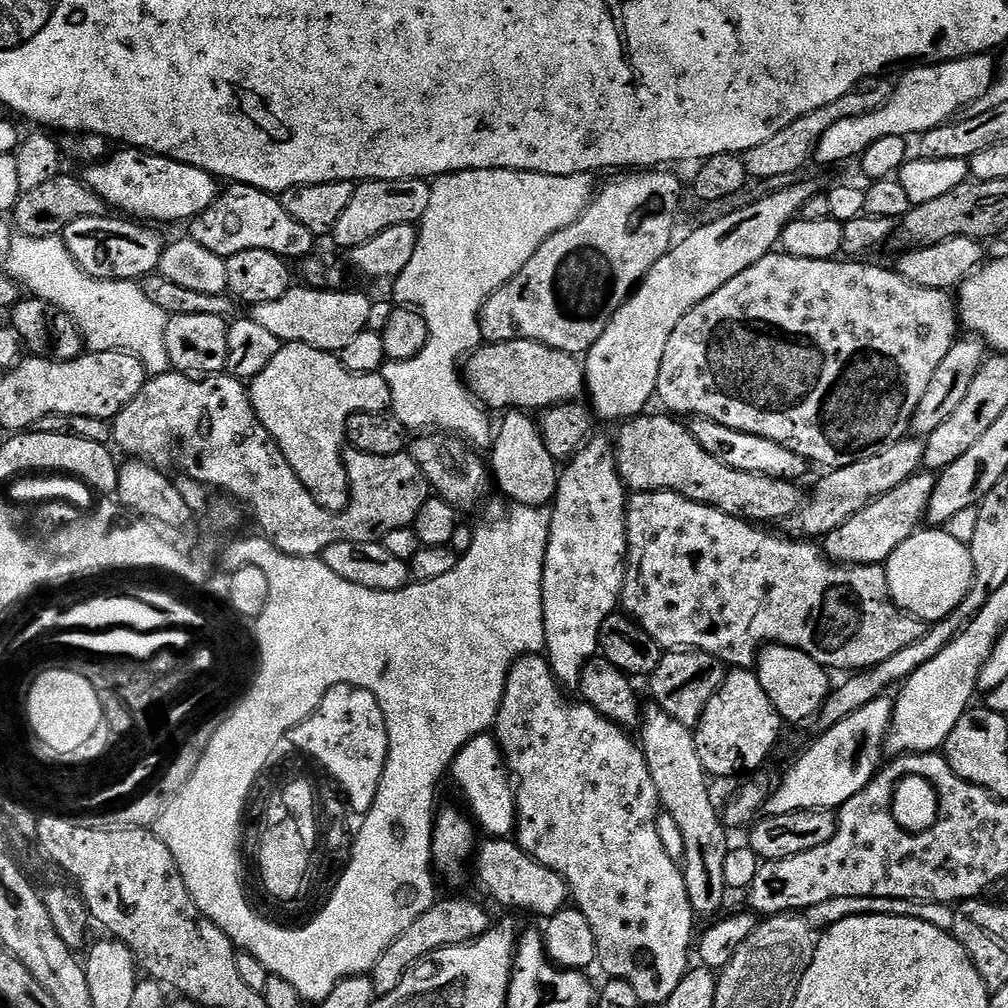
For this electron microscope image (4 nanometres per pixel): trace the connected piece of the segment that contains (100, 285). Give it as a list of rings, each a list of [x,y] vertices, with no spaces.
[[[13,235],[10,254],[2,262],[3,271],[16,279],[25,293],[37,300],[45,300],[58,310],[66,310],[84,336],[88,352],[129,352],[144,363],[152,374],[169,371],[166,354],[166,326],[168,313],[162,311],[146,294],[139,283],[131,280],[103,280],[83,272],[74,262],[70,250],[60,236],[34,238]]]

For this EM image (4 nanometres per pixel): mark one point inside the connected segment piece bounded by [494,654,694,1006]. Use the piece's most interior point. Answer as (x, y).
(586, 807)

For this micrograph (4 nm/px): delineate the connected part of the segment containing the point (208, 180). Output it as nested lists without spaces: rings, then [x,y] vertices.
[[[143,150],[120,151],[124,152],[113,151],[107,158],[87,165],[83,169],[84,176],[82,175],[83,183],[87,184],[94,194],[102,197],[105,205],[111,209],[121,208],[124,211],[121,213],[132,218],[143,218],[148,222],[156,222],[152,220],[188,222],[206,211],[216,201],[218,180],[206,170]]]

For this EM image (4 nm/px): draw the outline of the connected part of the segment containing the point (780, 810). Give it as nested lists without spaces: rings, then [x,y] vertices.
[[[887,695],[879,696],[874,702],[862,706],[850,718],[838,722],[838,726],[821,731],[821,736],[797,758],[792,764],[792,769],[784,776],[784,781],[777,783],[772,790],[772,797],[766,805],[769,816],[790,814],[798,810],[811,808],[831,808],[839,810],[858,790],[862,790],[876,775],[881,767],[880,751],[883,753],[888,739],[888,728],[892,725],[893,701]]]

